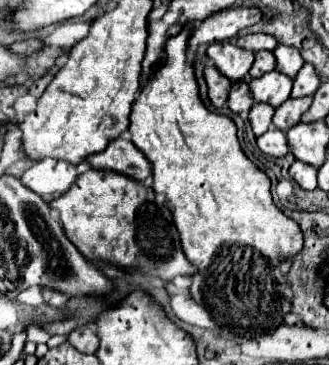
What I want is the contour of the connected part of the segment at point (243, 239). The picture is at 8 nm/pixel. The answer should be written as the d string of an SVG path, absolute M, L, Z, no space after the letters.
M186 26L186 30L182 30L182 34L176 34L174 38L166 40L166 62L162 62L162 66L158 66L158 70L146 80L142 82L142 88L138 92L138 98L132 104L132 112L130 112L130 134L132 134L132 142L138 150L144 152L144 156L152 162L154 168L154 192L164 194L166 202L172 206L172 216L174 216L174 226L180 234L180 244L182 250L188 258L188 262L192 266L196 266L196 274L190 276L190 296L194 298L194 302L198 302L200 306L204 306L210 316L226 330L230 330L234 336L238 338L258 338L268 334L270 330L274 330L274 326L282 326L284 324L284 316L292 310L292 290L288 286L286 274L280 270L280 264L284 258L292 258L294 254L298 254L298 250L302 250L302 230L298 230L298 224L284 216L272 202L270 196L270 178L266 176L264 170L260 170L252 160L246 158L246 154L242 152L240 144L238 144L238 136L236 136L236 124L232 118L228 116L220 116L216 112L210 112L202 100L200 100L200 90L198 90L198 82L194 76L194 66L188 62L188 40L190 40L190 32L192 26Z

